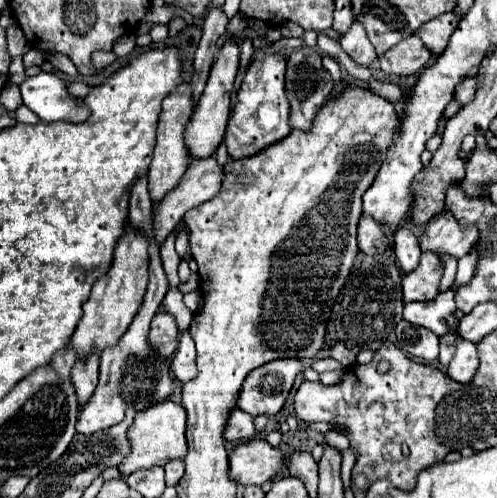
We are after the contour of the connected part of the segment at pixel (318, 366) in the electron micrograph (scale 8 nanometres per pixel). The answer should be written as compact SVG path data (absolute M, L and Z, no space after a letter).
M331 357L318 359L312 366L312 369L318 373L332 371L342 368L341 364Z

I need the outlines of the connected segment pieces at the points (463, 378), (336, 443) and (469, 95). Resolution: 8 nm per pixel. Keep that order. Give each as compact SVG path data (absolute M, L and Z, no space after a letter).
M450 328L453 334L458 336L458 344L456 344L456 354L452 358L452 362L448 364L448 376L456 382L470 382L478 370L478 350L476 344L470 340L462 340L458 334L457 328Z
M332 430L326 432L324 438L326 444L338 449L341 453L349 448L349 439L346 434Z
M470 76L470 78L466 78L460 86L456 86L456 100L460 100L462 104L472 102L472 100L474 100L474 96L476 96L478 86L480 86L478 76Z

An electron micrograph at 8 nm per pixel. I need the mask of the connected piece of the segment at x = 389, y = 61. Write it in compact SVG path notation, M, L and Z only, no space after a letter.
M412 34L400 40L396 46L392 46L378 60L380 60L380 68L386 74L410 76L410 74L418 74L422 68L426 68L426 64L430 64L432 52L424 48L424 42L420 40L418 34Z

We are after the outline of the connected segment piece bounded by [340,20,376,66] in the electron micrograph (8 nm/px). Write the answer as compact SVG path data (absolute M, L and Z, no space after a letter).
M360 20L352 22L352 28L340 38L340 44L342 44L344 52L362 66L370 66L376 60L376 52L372 48L372 42L368 40L368 34L364 32L364 26L360 24Z

